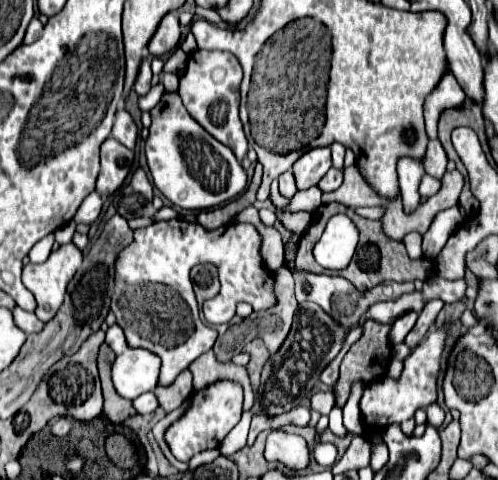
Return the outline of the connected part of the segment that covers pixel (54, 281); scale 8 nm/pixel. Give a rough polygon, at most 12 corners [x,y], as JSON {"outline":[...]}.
{"outline":[[71,242],[43,264],[23,268],[23,284],[49,322],[83,262]]}

